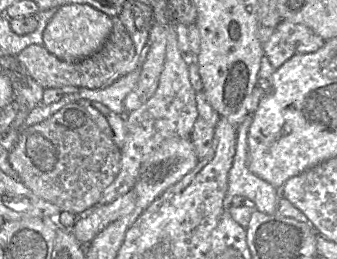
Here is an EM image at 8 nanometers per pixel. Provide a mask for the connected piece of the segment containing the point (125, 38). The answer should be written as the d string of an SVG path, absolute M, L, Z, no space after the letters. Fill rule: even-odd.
M118 16L112 17L113 28L103 47L92 56L76 62L67 62L50 53L44 45L32 44L16 56L16 60L33 80L46 88L63 86L105 88L137 67L137 54L130 34Z

